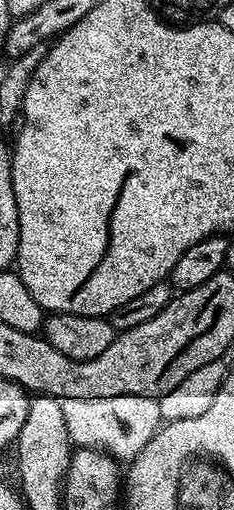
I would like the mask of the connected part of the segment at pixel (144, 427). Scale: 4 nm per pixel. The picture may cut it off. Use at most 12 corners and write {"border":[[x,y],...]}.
{"border":[[153,397],[60,400],[69,440],[132,461],[162,424]]}

